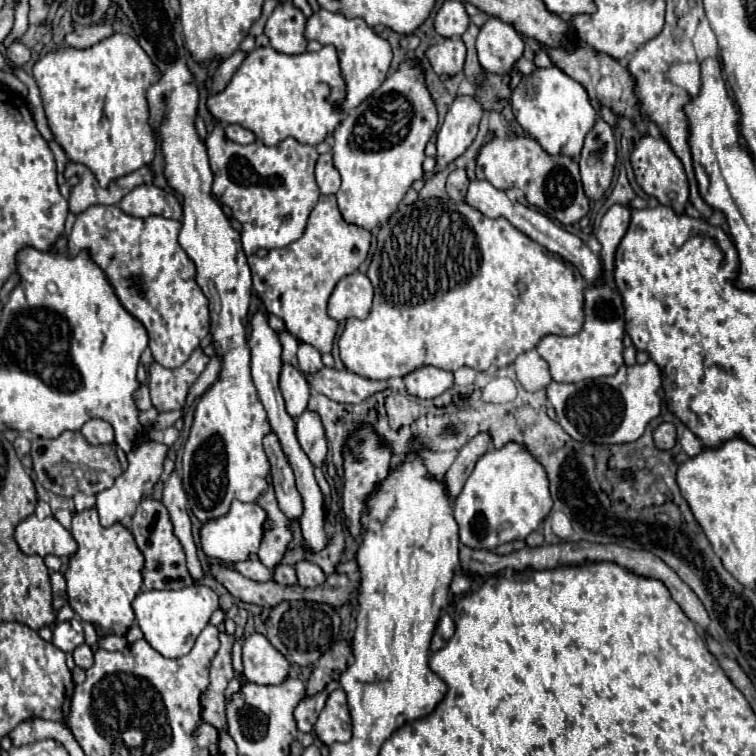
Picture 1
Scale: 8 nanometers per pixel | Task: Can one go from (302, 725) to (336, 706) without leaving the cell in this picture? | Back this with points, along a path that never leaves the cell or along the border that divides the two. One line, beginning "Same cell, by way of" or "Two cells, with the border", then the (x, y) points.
Two cells, with the border (314, 730), (315, 723), (319, 718), (319, 713), (321, 713), (321, 711), (325, 708), (328, 699), (328, 694)

